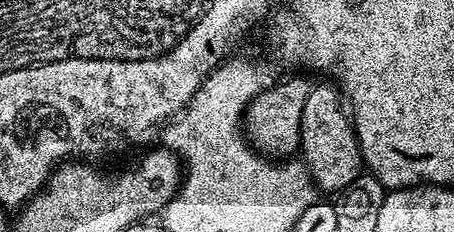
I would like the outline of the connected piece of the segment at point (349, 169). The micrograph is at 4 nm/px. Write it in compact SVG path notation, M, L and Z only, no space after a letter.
M332 82L321 83L325 84L314 83L310 87L307 98L303 102L299 156L318 189L322 193L330 192L330 194L336 194L342 192L347 186L351 186L351 182L355 182L355 178L362 175L361 143L357 140L357 135L353 129L353 121L346 105L343 103L343 97L337 85Z

